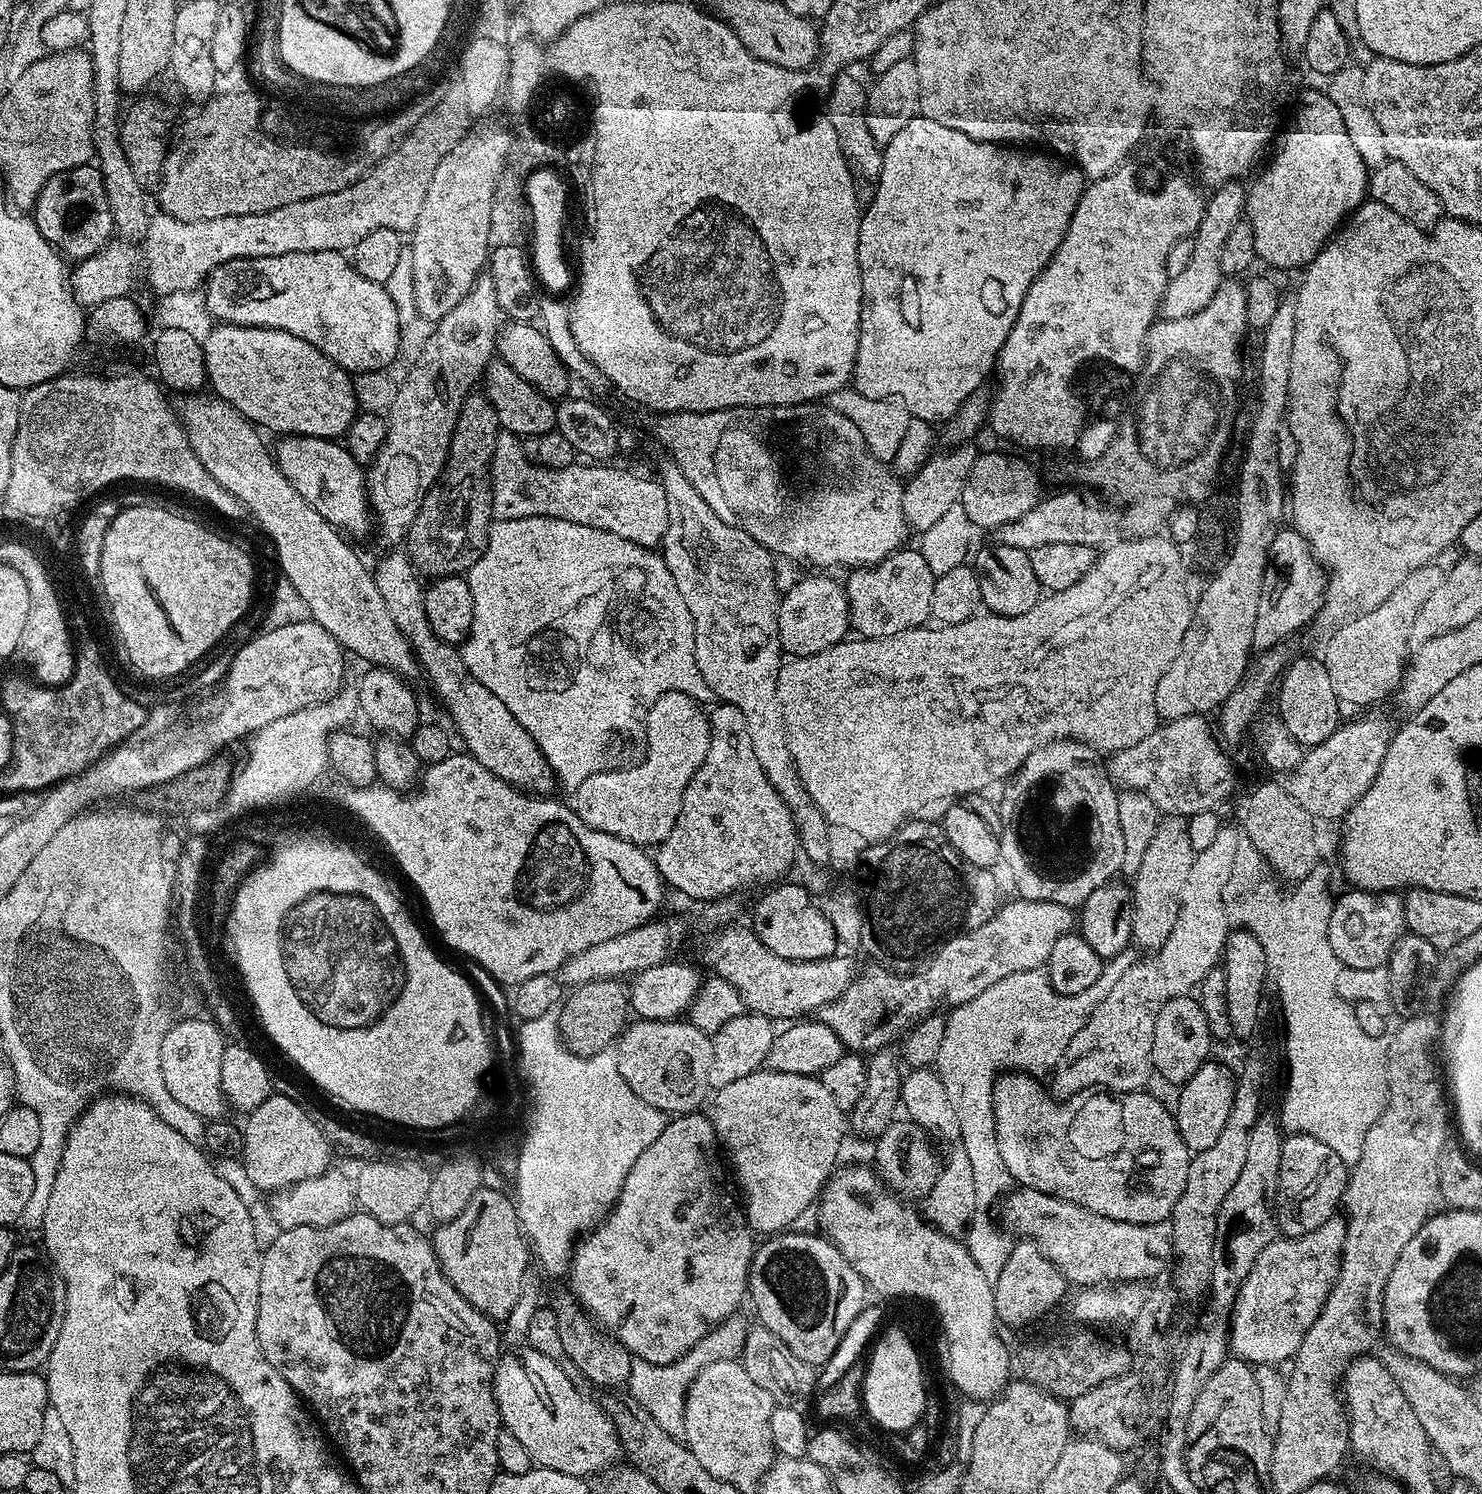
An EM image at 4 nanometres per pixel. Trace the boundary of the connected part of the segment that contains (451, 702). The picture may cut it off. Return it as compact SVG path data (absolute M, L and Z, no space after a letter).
M392 550L389 556L382 557L380 565L374 568L374 575L394 622L398 622L398 630L402 630L402 634L410 642L423 679L432 683L437 698L452 715L457 728L455 731L458 736L460 731L460 736L468 747L465 748L467 755L486 766L490 774L494 774L502 782L513 784L515 788L529 794L551 793L548 791L557 787L558 781L534 738L524 729L522 722L518 722L518 718L514 718L514 714L506 710L506 702L502 702L498 694L494 694L486 686L482 686L478 678L474 678L474 674L466 666L461 649L434 634L426 618L422 580L407 551Z

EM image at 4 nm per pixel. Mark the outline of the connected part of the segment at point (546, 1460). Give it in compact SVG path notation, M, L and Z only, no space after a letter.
M527 1346L521 1347L519 1351L508 1351L496 1361L492 1375L492 1393L503 1431L514 1434L514 1438L526 1446L526 1454L530 1454L533 1465L581 1478L588 1478L591 1472L600 1474L613 1467L619 1461L616 1459L621 1459L622 1456L620 1440L603 1407L597 1401L595 1404L590 1397L583 1396L576 1389L575 1382L560 1369L563 1367L557 1361L546 1358L546 1354L538 1354L538 1350Z

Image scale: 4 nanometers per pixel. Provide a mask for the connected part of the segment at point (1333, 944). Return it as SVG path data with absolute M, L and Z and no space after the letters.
M1347 890L1335 897L1330 914L1330 950L1341 966L1370 970L1387 965L1390 954L1405 935L1404 901L1395 891L1366 892Z

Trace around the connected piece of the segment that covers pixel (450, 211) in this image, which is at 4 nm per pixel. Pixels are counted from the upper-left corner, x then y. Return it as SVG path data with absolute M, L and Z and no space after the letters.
M490 117L475 121L463 138L458 140L436 164L420 213L410 231L408 255L411 258L411 276L414 278L416 313L419 319L428 320L430 324L438 323L452 308L462 302L462 298L466 296L476 277L489 261L488 232L492 206L506 159L514 150L513 135L508 134L503 120Z

